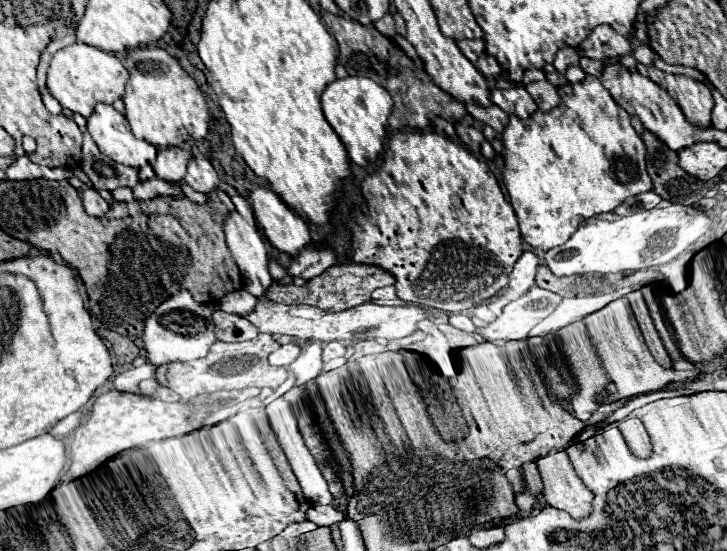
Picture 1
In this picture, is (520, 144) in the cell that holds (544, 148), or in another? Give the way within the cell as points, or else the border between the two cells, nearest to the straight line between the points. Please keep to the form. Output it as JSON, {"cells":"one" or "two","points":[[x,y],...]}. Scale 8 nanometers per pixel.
{"cells":"one","points":[[531,150]]}

